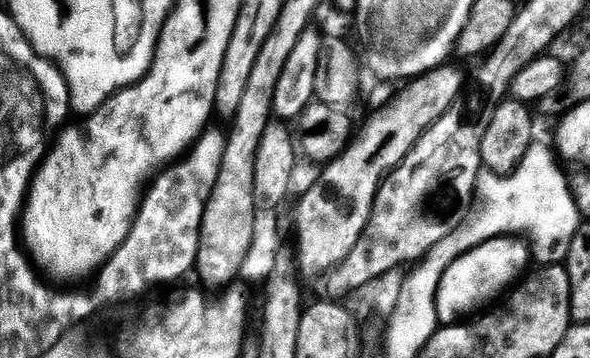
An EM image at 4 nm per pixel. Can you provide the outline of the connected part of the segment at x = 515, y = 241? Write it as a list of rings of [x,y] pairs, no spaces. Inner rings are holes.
[[[520,236],[490,238],[487,242],[462,254],[446,268],[445,275],[438,284],[436,300],[438,322],[456,324],[483,311],[485,307],[492,304],[487,302],[494,301],[496,297],[499,299],[525,277],[529,269],[528,258],[530,262],[529,243]]]

